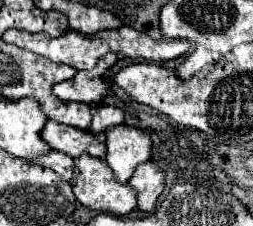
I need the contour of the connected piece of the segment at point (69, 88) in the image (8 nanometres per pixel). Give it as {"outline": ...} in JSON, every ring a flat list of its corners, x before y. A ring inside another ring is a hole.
{"outline":[[105,54,93,70,79,70,75,78,65,80,53,86,53,94,63,102,85,102,99,104,105,94,111,90,111,84,105,80,105,72,117,62,117,54]]}

